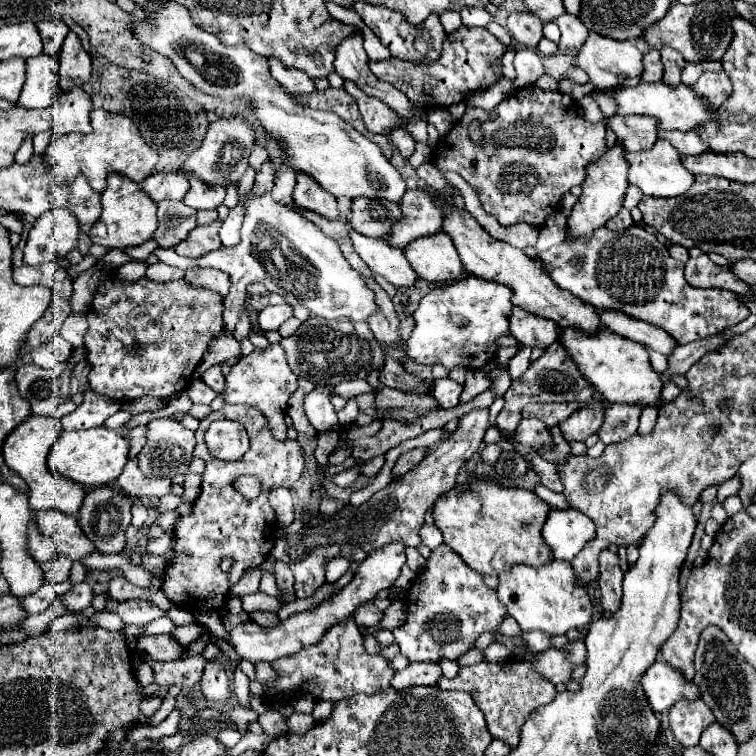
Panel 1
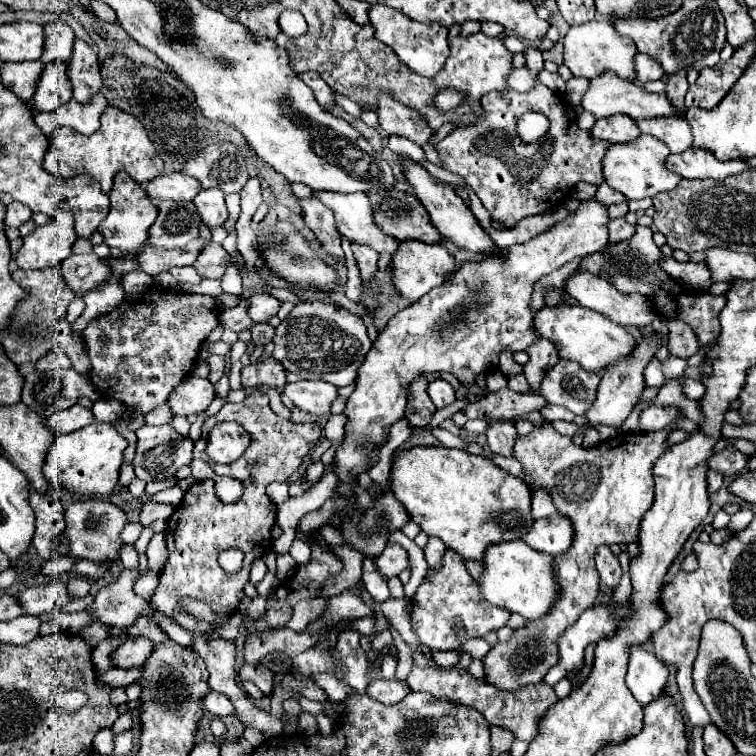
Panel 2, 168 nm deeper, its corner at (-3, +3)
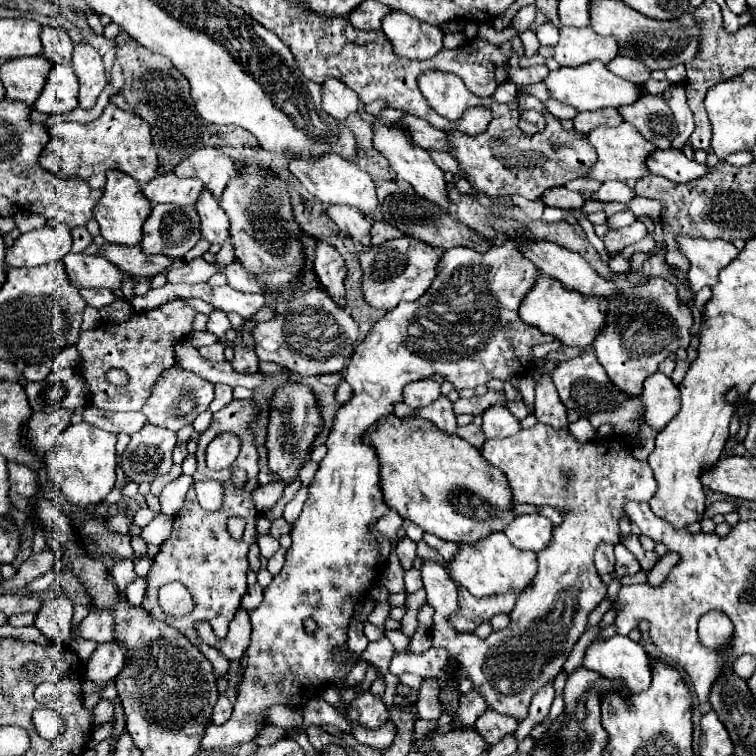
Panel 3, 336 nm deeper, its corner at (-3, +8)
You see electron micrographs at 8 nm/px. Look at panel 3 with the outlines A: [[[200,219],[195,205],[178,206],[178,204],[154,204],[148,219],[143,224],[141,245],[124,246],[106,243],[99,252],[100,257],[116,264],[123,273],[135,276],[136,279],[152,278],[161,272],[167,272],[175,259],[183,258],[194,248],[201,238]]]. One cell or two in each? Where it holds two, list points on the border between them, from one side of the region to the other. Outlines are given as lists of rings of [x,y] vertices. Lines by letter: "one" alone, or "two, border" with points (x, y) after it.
A: two, border (141, 245), (141, 248), (146, 253), (164, 254), (174, 259)

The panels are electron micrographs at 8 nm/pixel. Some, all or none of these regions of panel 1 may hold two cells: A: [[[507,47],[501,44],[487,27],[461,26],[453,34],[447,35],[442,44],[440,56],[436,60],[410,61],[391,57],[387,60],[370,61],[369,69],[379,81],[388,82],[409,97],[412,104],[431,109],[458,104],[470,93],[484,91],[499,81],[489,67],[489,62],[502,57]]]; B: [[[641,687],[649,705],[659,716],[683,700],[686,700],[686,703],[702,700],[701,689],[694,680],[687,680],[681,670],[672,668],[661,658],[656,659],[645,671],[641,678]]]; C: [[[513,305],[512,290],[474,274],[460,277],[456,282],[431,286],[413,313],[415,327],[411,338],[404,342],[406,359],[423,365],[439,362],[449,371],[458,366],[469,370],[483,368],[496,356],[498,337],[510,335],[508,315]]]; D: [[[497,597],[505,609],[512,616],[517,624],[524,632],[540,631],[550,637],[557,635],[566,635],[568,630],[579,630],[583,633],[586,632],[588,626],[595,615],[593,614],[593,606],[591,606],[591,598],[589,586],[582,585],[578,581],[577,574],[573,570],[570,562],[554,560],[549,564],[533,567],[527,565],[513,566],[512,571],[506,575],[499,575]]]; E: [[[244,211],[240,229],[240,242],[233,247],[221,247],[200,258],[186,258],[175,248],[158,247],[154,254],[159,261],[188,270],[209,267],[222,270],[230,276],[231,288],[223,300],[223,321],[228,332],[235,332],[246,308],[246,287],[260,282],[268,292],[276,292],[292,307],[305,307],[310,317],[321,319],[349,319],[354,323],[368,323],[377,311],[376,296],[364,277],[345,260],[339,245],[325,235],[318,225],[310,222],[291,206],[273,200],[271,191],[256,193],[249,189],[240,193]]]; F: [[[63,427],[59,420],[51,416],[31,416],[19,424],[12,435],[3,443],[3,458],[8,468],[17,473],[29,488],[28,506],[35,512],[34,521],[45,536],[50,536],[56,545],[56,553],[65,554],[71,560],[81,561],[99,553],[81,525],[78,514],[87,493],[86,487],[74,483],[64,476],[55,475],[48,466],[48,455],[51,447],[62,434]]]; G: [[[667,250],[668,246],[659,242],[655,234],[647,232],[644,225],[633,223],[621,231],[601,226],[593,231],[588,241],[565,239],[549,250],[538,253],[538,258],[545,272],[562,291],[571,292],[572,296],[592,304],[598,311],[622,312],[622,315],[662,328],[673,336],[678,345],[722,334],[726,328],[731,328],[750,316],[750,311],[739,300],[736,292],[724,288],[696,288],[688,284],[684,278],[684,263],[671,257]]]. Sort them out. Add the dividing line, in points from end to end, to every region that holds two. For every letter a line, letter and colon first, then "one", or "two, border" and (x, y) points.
A: one
B: one
C: one
D: one
E: one
F: two, border (35, 512), (52, 509), (77, 517)
G: one

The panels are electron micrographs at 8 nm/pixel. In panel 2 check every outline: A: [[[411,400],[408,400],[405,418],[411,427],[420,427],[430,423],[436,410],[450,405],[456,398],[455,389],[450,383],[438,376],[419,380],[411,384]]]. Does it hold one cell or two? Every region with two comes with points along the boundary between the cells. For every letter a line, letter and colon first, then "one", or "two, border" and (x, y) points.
A: two, border (429, 379), (425, 390), (428, 398), (437, 408)

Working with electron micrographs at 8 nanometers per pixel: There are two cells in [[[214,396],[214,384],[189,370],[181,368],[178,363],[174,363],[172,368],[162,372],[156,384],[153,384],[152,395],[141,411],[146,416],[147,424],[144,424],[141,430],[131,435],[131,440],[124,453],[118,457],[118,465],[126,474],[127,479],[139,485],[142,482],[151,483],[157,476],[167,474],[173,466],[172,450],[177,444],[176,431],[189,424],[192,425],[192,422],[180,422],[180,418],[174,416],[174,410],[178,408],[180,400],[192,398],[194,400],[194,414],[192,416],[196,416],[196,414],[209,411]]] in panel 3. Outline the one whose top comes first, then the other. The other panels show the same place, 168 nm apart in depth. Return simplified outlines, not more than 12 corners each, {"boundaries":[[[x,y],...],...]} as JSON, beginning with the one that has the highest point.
{"boundaries":[[[174,363],[142,408],[147,423],[178,431],[182,398],[209,411],[215,385]],[[150,423],[131,435],[118,465],[151,483],[173,466],[177,432]]]}

